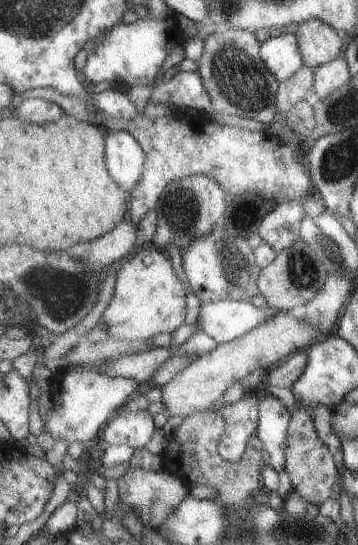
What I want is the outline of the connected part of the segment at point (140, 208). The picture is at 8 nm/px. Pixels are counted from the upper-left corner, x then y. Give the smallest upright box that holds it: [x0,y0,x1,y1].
[116,115,314,225]

